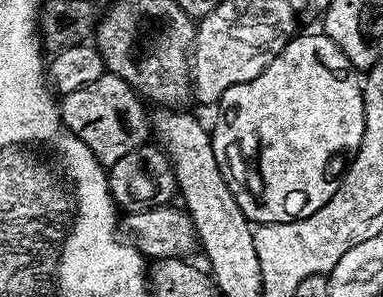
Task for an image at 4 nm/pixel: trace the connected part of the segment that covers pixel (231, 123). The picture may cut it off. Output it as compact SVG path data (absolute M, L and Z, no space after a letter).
M322 32L303 35L300 33L293 37L283 51L255 79L249 80L247 83L233 84L232 87L228 88L220 96L217 109L219 109L219 115L215 118L215 127L212 125L209 130L212 147L216 152L217 164L220 166L230 192L252 224L296 222L298 218L313 216L313 212L317 212L317 208L324 206L333 196L333 192L337 192L339 179L343 177L343 172L347 169L353 155L358 152L365 128L363 87L360 75L345 56L345 52L341 52L341 48L337 48L334 40Z

